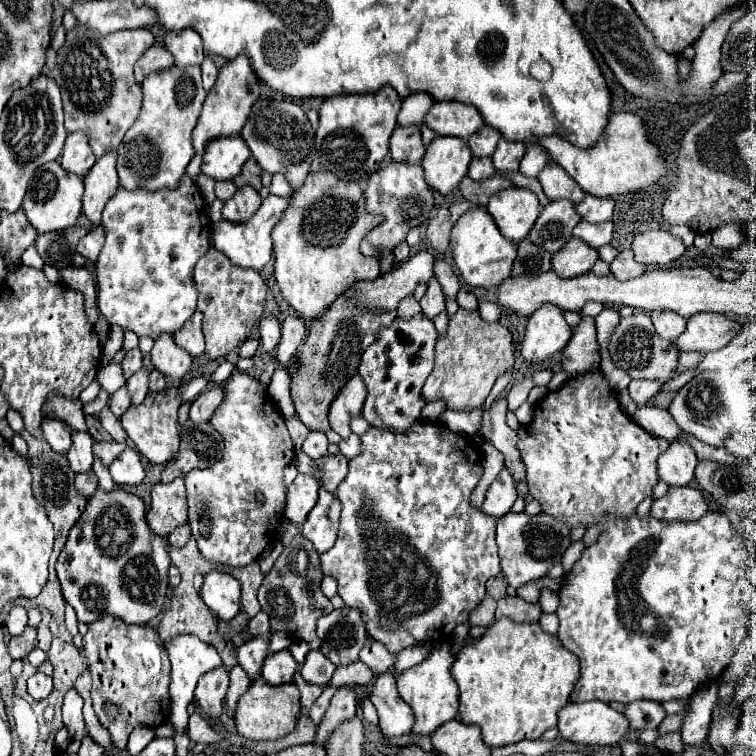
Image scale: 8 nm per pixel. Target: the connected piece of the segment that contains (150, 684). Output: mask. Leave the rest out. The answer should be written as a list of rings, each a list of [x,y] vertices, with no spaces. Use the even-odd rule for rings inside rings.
[[[103,617],[95,623],[89,625],[87,635],[83,637],[83,653],[85,661],[89,665],[89,673],[93,677],[93,689],[91,689],[91,699],[93,699],[93,709],[101,721],[101,725],[111,733],[113,745],[117,749],[127,747],[127,739],[131,731],[137,725],[149,725],[149,727],[159,727],[165,723],[165,707],[169,707],[169,659],[165,655],[165,647],[157,635],[157,631],[149,625],[129,625],[117,617]],[[105,703],[111,703],[121,709],[121,715],[109,717],[105,713]]]

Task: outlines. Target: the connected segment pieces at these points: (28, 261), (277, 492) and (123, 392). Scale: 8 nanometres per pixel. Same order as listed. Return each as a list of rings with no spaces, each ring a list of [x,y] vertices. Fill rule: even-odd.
[[[33,245],[21,255],[21,261],[23,261],[23,265],[27,265],[27,267],[35,267],[35,269],[41,269],[41,267],[43,267],[41,257],[39,257],[39,253],[37,253],[37,249],[35,249]]]
[[[233,373],[223,383],[223,393],[225,393],[225,399],[209,417],[209,425],[215,431],[219,431],[223,437],[223,443],[225,443],[223,459],[207,469],[193,469],[185,477],[187,499],[189,499],[189,527],[205,559],[219,565],[241,567],[255,561],[263,553],[263,549],[271,541],[273,529],[283,517],[283,509],[285,509],[283,469],[291,463],[291,459],[295,457],[295,451],[293,451],[289,431],[285,427],[285,419],[277,411],[267,391],[263,389],[261,381],[257,381],[255,377],[249,377],[247,373]],[[257,491],[265,495],[265,505],[255,503]]]
[[[123,385],[123,387],[119,387],[119,389],[111,395],[111,399],[109,399],[109,407],[111,407],[113,415],[121,417],[121,415],[129,409],[129,405],[131,405],[131,397],[129,397],[129,393],[127,393],[127,387]]]

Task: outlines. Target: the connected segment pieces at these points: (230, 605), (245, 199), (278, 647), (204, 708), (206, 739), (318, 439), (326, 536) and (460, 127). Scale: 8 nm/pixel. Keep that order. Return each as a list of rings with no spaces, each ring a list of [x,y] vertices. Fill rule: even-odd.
[[[209,571],[201,587],[201,599],[217,619],[229,621],[241,609],[239,581],[225,571]]]
[[[245,185],[223,203],[223,217],[233,223],[245,223],[259,209],[259,205],[261,205],[259,193],[253,187]]]
[[[279,631],[279,633],[273,633],[273,635],[271,635],[271,643],[269,643],[271,653],[277,653],[277,651],[283,651],[283,649],[289,649],[289,645],[291,645],[291,637],[285,635],[285,631]]]
[[[223,665],[201,675],[201,679],[197,681],[197,687],[195,687],[195,699],[197,699],[201,713],[205,713],[207,717],[221,715],[227,685],[229,685],[229,673]]]
[[[193,713],[189,717],[189,739],[193,743],[213,743],[213,741],[221,741],[221,739],[229,739],[231,745],[241,745],[243,743],[243,737],[239,737],[237,733],[215,731],[211,727],[211,723],[199,713]]]
[[[311,431],[303,443],[303,451],[311,457],[311,459],[321,459],[321,455],[327,453],[327,437],[321,431]]]
[[[319,489],[319,501],[309,511],[307,521],[303,523],[303,533],[315,545],[317,553],[329,551],[329,547],[333,547],[337,539],[339,511],[341,511],[341,501],[337,499],[337,495]]]
[[[439,101],[433,103],[425,115],[425,125],[431,127],[437,135],[451,135],[459,139],[469,139],[477,127],[481,127],[483,119],[473,105],[457,103],[457,101]]]

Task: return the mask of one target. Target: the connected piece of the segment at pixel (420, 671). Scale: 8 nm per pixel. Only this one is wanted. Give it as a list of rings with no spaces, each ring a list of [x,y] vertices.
[[[437,645],[437,649],[423,663],[397,675],[399,695],[405,699],[405,703],[415,713],[415,725],[411,729],[415,735],[429,737],[443,723],[457,717],[459,687],[455,683],[455,679],[451,677],[451,665],[453,665],[453,653],[449,651],[449,645]]]

